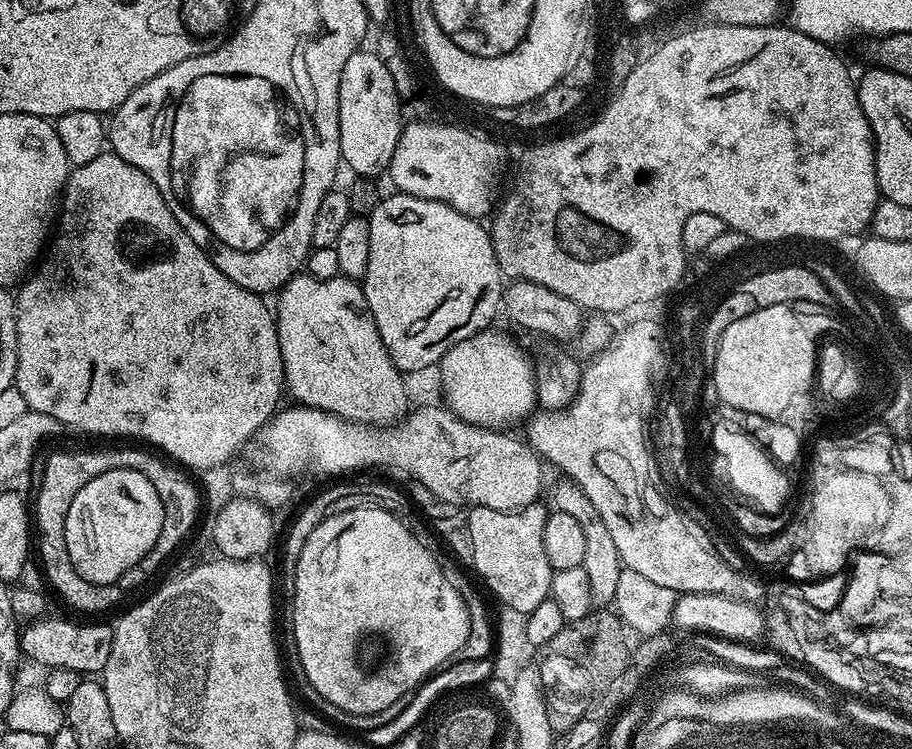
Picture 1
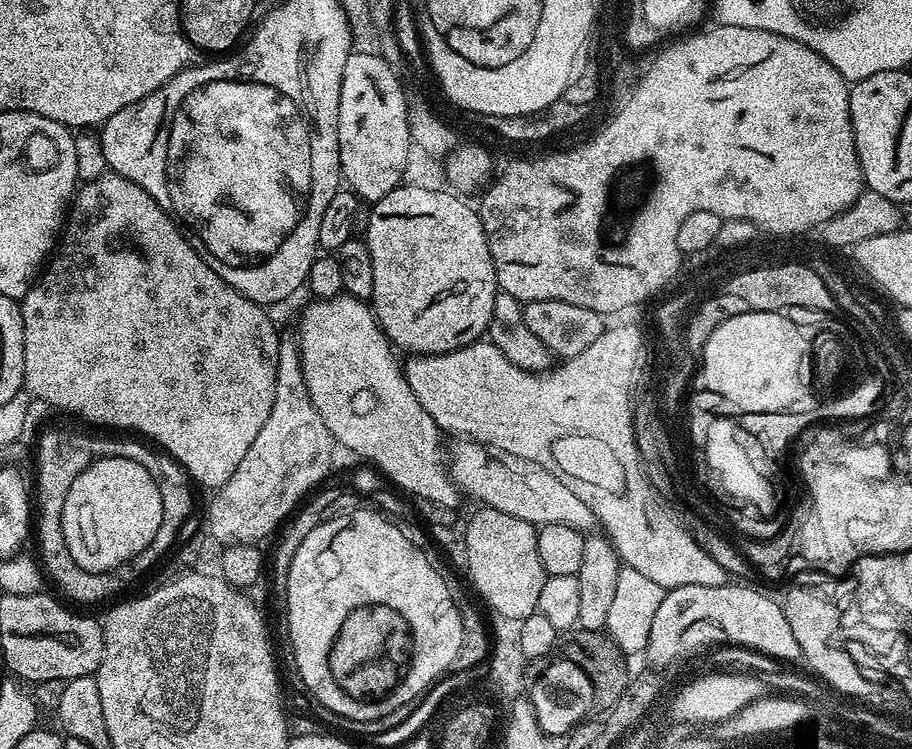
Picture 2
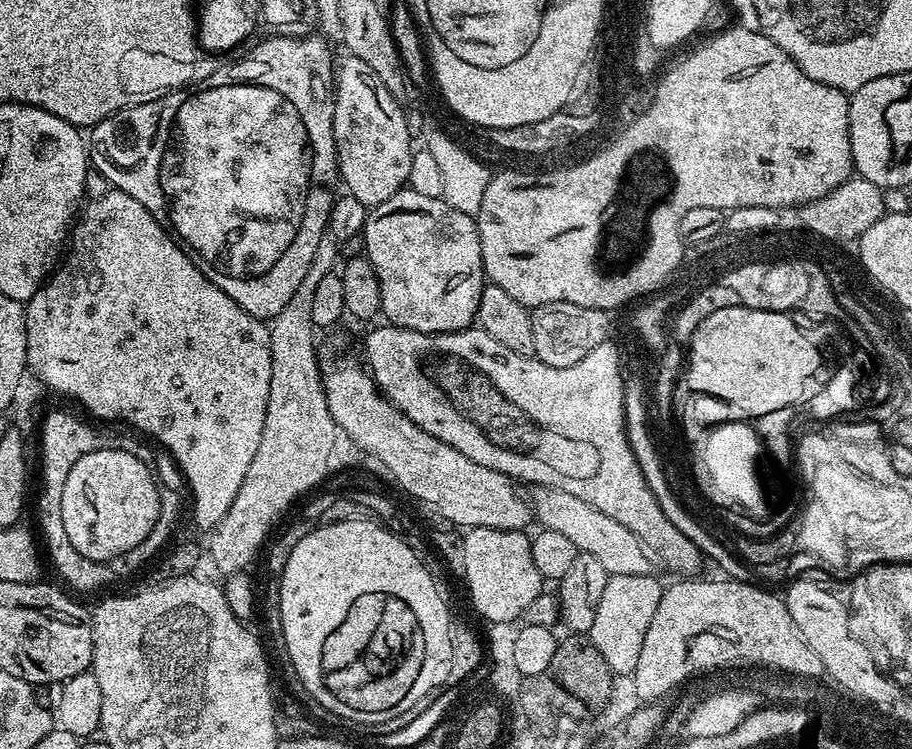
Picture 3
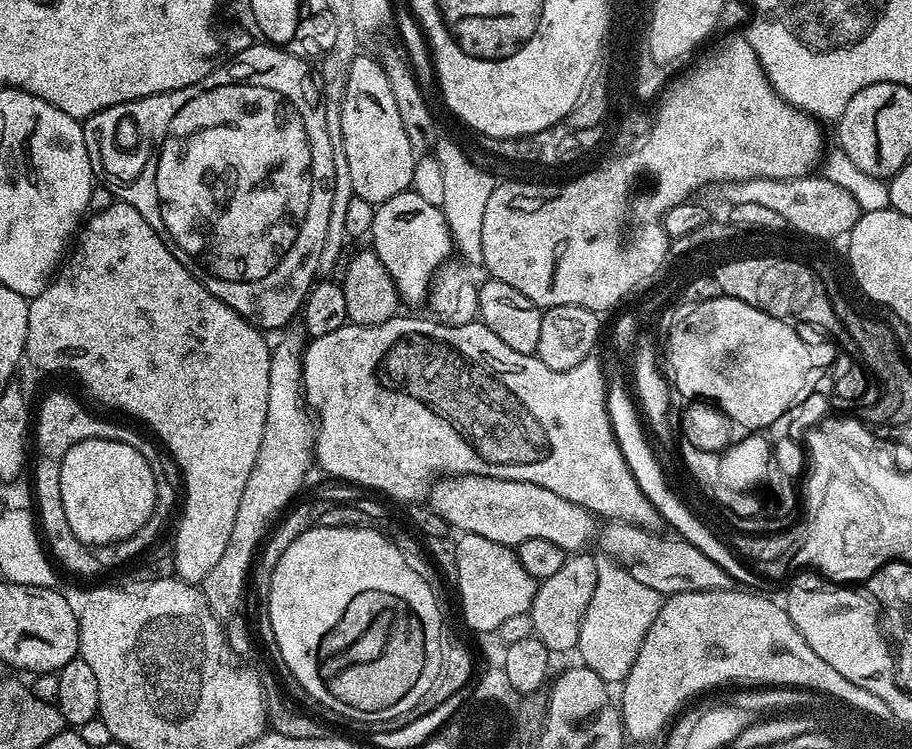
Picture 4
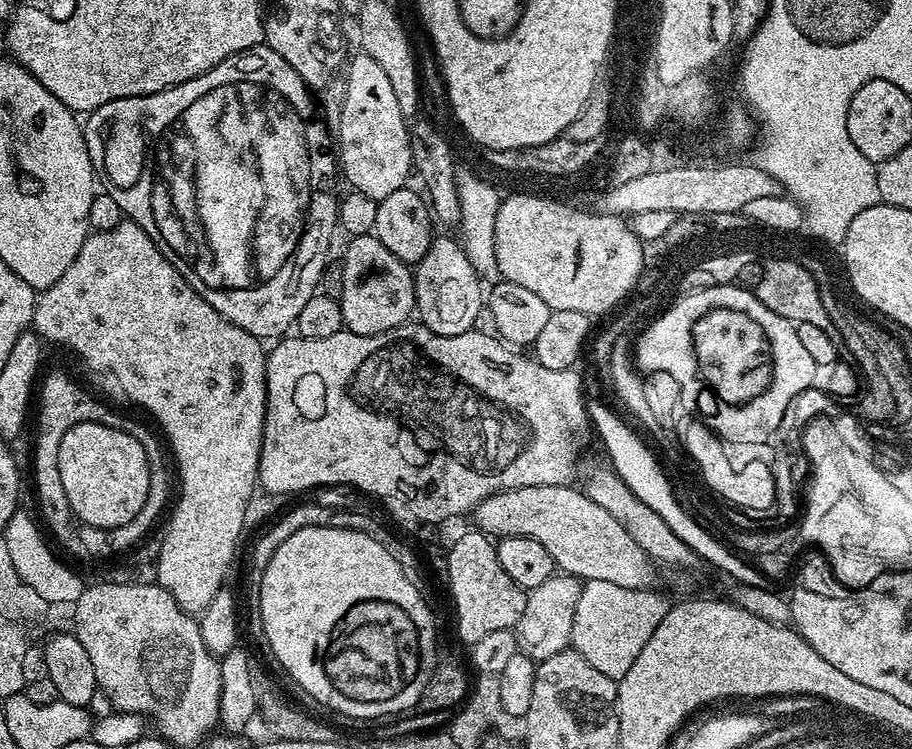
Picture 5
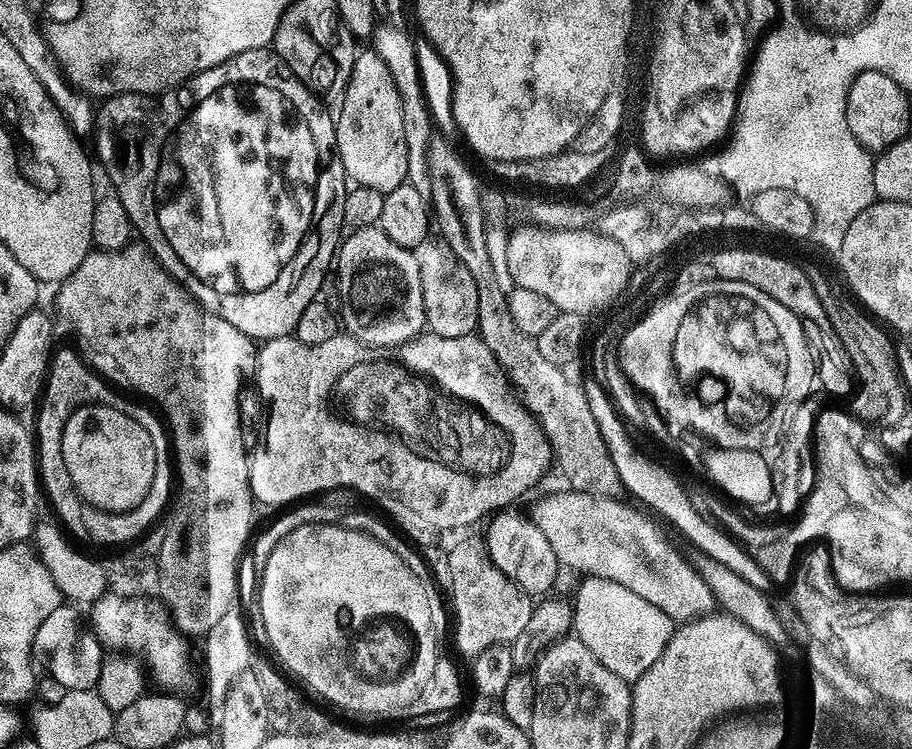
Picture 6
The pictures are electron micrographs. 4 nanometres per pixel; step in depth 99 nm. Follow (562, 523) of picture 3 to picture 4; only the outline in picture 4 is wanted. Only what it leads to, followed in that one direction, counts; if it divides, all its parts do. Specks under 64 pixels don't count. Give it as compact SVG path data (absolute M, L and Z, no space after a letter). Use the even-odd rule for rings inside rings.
M608 522L599 529L598 532L598 544L600 540L600 548L602 551L605 552L607 559L609 561L615 562L620 565L621 568L625 568L628 573L630 574L630 578L634 578L637 580L637 582L642 582L642 586L650 586L650 590L658 590L660 592L660 595L667 598L672 597L677 592L701 592L702 590L708 590L708 589L730 589L735 587L735 580L732 576L726 574L724 570L716 562L714 562L713 559L707 558L706 554L702 553L702 550L698 550L696 546L691 544L690 542L683 540L681 538L673 538L674 540L667 540L664 536L656 536L660 534L653 534L649 529L642 528L638 524L622 524L619 522Z

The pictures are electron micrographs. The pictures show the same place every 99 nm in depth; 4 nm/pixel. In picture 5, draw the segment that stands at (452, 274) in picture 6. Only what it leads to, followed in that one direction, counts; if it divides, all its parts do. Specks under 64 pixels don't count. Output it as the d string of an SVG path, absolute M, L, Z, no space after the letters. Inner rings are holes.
M446 236L433 237L427 254L414 268L416 281L416 314L424 327L442 337L456 337L471 331L484 310L482 281L470 262L467 251L457 240Z

